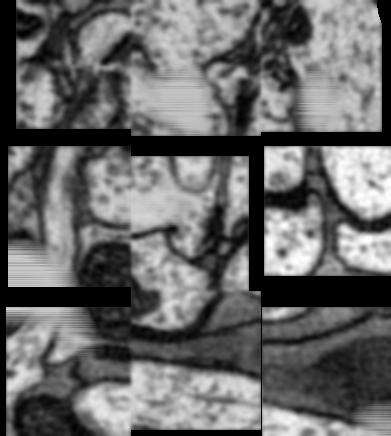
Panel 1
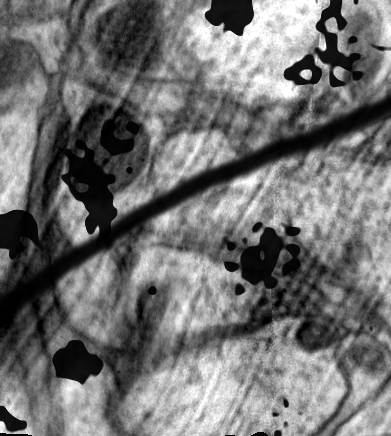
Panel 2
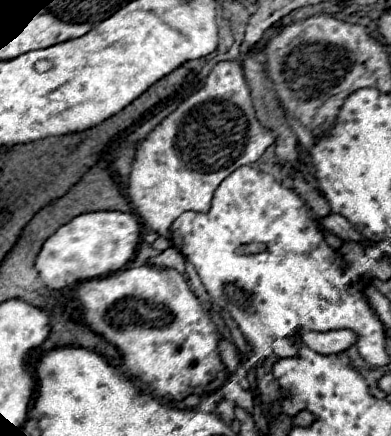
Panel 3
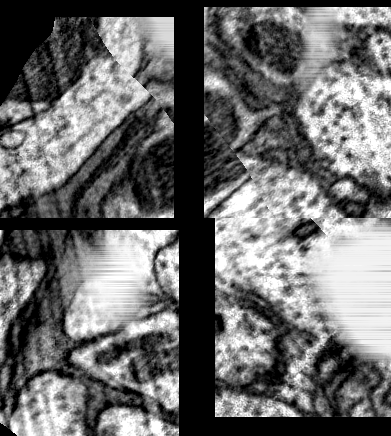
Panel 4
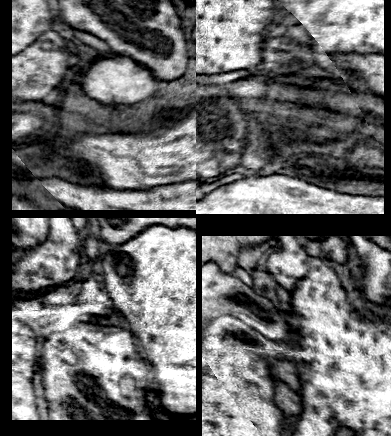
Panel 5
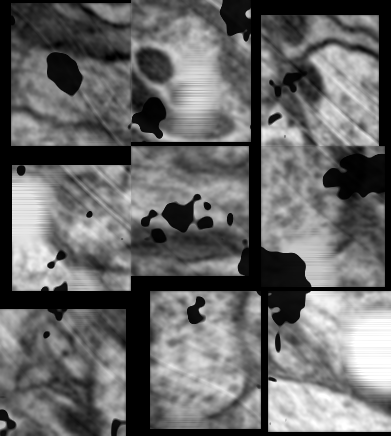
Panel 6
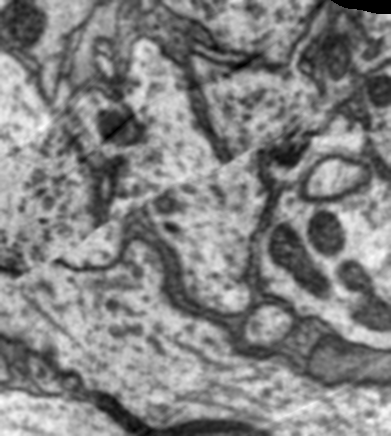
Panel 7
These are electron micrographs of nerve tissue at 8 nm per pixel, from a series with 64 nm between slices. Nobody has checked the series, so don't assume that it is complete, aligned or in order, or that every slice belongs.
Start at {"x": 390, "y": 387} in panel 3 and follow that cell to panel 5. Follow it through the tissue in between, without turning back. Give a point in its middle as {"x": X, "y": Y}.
{"x": 336, "y": 249}

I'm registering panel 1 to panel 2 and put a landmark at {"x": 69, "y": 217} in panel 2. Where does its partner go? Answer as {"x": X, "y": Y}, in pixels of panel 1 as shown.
{"x": 180, "y": 313}

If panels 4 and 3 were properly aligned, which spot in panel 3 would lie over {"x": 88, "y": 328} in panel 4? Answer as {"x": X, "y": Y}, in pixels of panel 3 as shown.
{"x": 64, "y": 267}

